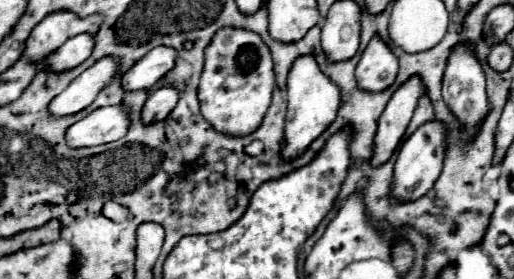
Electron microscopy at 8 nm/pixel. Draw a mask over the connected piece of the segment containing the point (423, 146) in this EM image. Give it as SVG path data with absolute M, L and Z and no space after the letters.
M430 120L422 124L400 148L398 160L396 160L396 170L394 170L394 186L392 186L392 196L398 202L410 202L422 198L438 180L442 162L446 154L446 124L440 120Z

